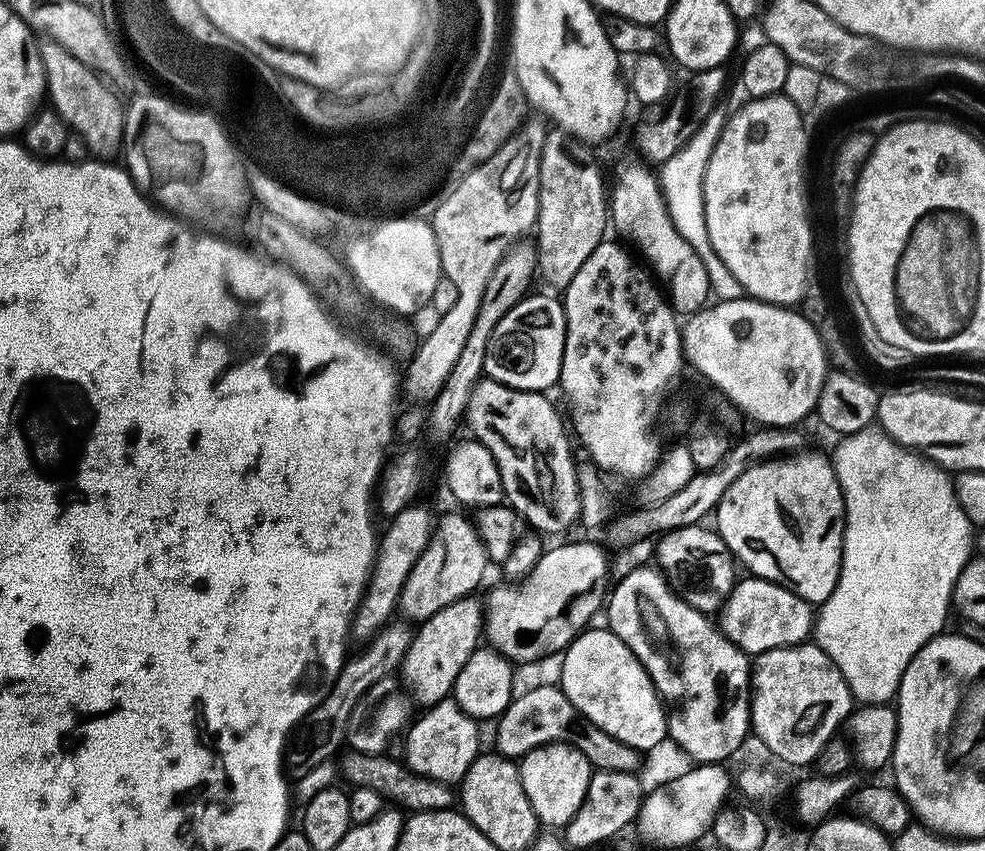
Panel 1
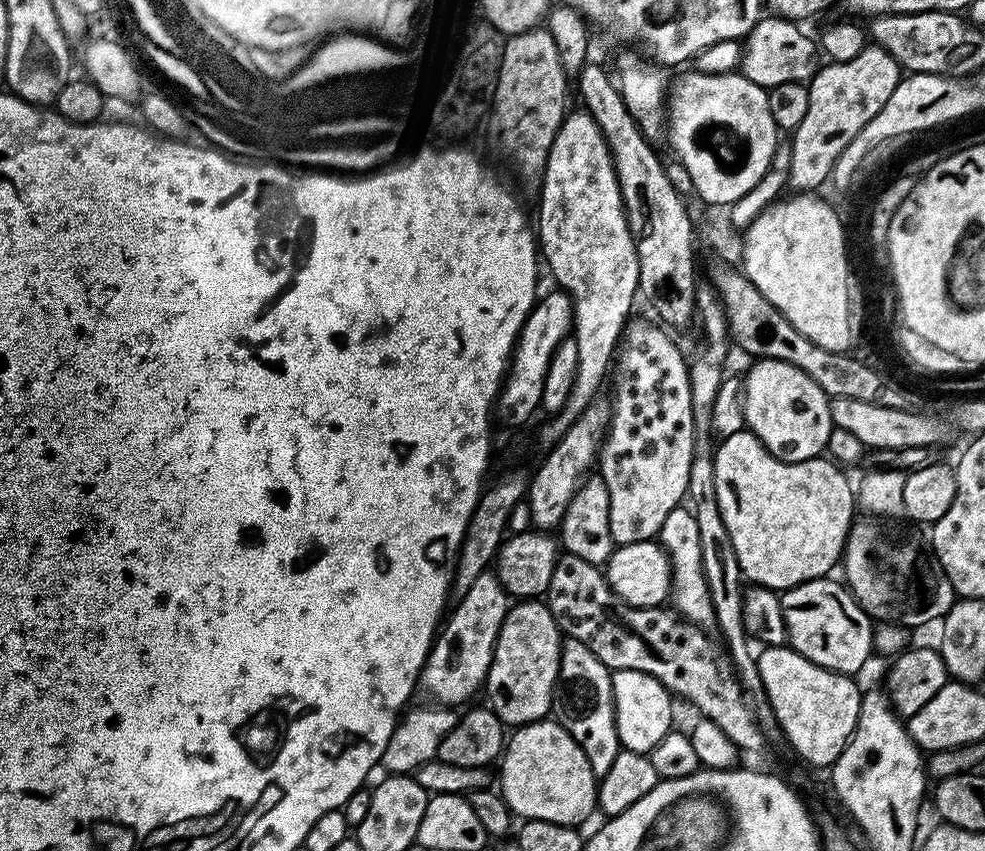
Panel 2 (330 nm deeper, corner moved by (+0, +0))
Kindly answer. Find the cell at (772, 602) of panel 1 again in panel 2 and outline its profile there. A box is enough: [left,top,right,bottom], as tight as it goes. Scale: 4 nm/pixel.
[780,579,874,674]

